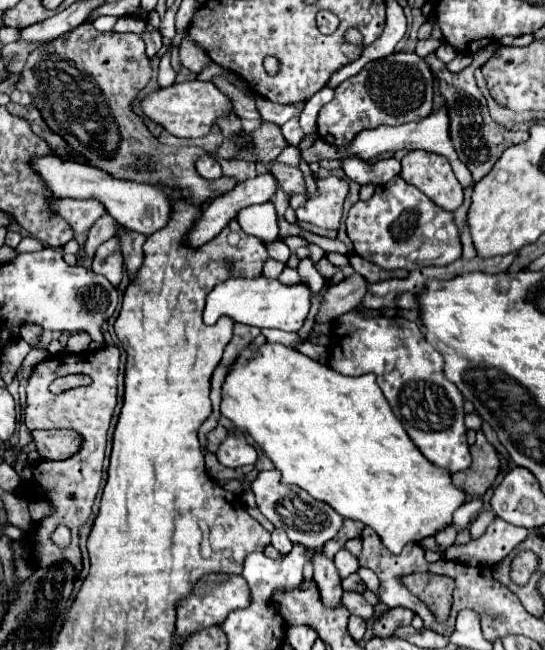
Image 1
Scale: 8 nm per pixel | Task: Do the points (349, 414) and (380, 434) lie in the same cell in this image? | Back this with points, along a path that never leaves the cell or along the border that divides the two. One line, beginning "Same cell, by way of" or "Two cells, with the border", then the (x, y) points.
Same cell, by way of (367, 426)

